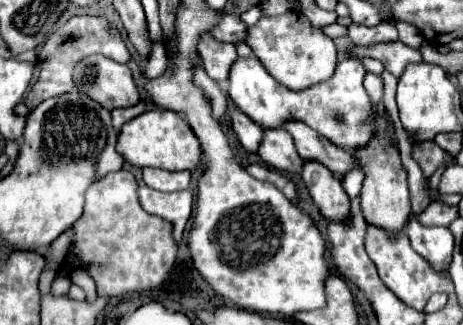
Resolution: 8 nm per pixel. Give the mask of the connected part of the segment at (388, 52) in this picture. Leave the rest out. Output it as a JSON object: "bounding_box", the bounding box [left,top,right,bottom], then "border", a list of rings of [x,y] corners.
{"bounding_box":[350,40,422,78],"border":[[[400,40],[396,42],[388,42],[388,44],[374,44],[374,46],[350,46],[350,54],[352,58],[360,58],[360,56],[370,56],[376,58],[384,64],[384,68],[388,72],[392,72],[396,78],[400,78],[400,74],[404,72],[404,68],[412,62],[422,62],[422,54],[406,44],[402,44]]]}

